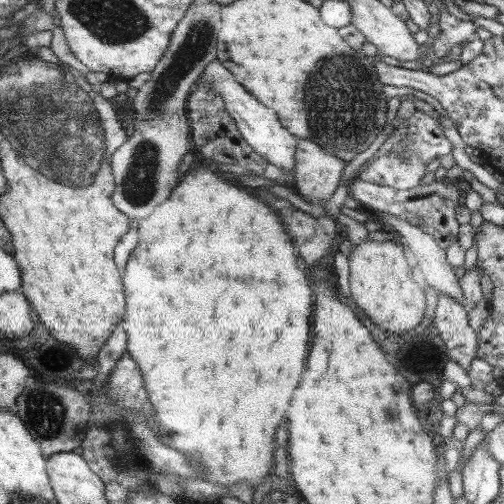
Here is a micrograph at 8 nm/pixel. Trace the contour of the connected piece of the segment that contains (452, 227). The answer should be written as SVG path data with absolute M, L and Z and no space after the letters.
M354 178L347 184L349 196L361 205L367 205L373 212L383 212L405 220L409 225L418 227L424 234L434 239L435 245L446 251L458 240L458 223L455 220L455 206L461 204L459 189L446 178L432 181L429 185L418 185L397 191L385 185L376 185Z

